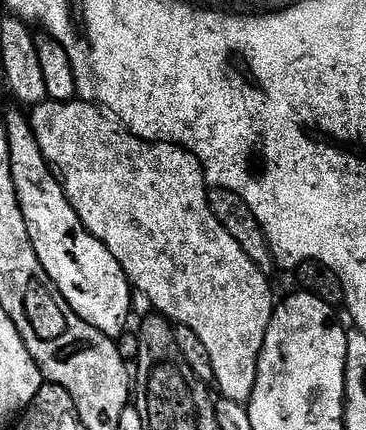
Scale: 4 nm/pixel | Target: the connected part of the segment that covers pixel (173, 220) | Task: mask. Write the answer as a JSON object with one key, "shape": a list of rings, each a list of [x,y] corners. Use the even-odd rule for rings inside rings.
{"shape":[[[80,99],[45,101],[41,105],[32,106],[28,118],[35,139],[39,143],[39,151],[43,151],[49,164],[59,174],[61,183],[65,186],[65,193],[75,207],[83,227],[87,227],[87,231],[91,231],[91,235],[95,235],[95,239],[99,239],[99,243],[103,243],[103,247],[107,247],[107,251],[111,251],[111,255],[115,255],[119,267],[123,267],[123,271],[127,275],[130,286],[140,296],[142,293],[165,316],[162,318],[168,319],[174,326],[180,327],[182,325],[183,328],[190,329],[197,336],[198,343],[205,348],[205,353],[209,356],[209,365],[213,368],[213,377],[217,380],[217,389],[221,392],[220,396],[224,400],[245,405],[255,391],[255,381],[259,371],[259,355],[263,351],[263,339],[267,339],[267,327],[273,318],[275,300],[273,301],[273,289],[269,286],[270,278],[263,271],[259,271],[259,267],[255,267],[255,263],[251,263],[251,259],[247,259],[247,251],[243,251],[243,247],[239,247],[239,243],[235,243],[235,239],[231,239],[231,235],[227,235],[223,223],[219,223],[219,219],[215,219],[209,202],[210,186],[206,182],[201,161],[192,151],[180,149],[178,145],[163,145],[136,137],[132,131],[125,128],[108,112]]]}

